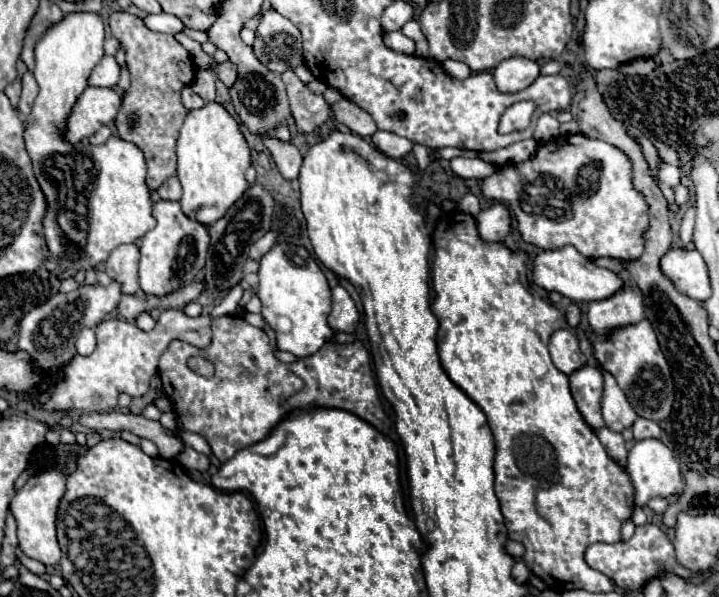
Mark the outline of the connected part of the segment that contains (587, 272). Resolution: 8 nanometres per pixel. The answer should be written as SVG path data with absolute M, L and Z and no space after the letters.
M566 246L560 250L546 250L534 260L534 282L548 292L560 292L574 302L594 302L604 300L624 288L624 280L612 270L598 268L590 258L584 258L576 248Z

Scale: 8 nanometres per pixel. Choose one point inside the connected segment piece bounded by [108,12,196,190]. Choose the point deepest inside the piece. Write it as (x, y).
(151, 114)

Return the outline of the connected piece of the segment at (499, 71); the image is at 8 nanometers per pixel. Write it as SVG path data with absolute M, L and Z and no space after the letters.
M508 58L494 68L492 76L500 92L518 92L528 88L540 76L540 64L528 58Z

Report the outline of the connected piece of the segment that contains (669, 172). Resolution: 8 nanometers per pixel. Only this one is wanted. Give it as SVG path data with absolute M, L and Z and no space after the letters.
M660 164L660 172L658 172L658 184L660 184L660 190L664 192L666 200L668 200L668 206L670 210L678 210L678 204L674 202L674 188L680 184L680 178L682 178L682 170L680 168L674 168L674 166L668 166L668 164Z

